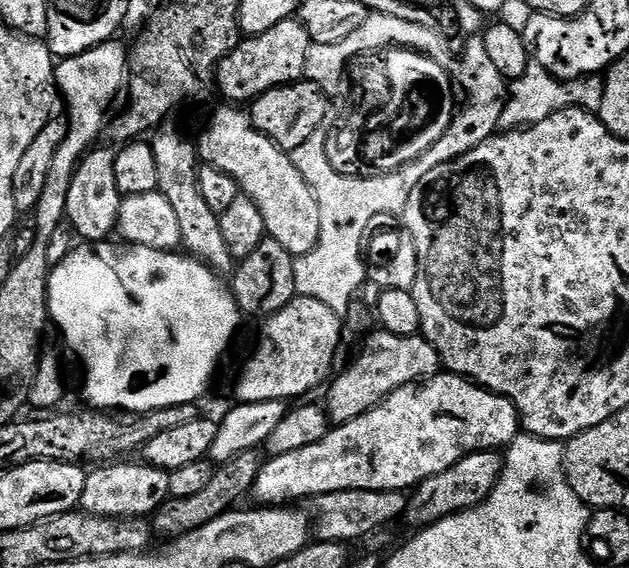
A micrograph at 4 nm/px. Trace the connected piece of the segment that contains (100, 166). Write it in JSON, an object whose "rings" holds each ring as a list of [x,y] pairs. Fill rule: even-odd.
{"rings":[[[110,146],[91,149],[76,168],[67,191],[67,210],[65,217],[73,226],[75,233],[89,243],[107,241],[117,229],[119,206],[122,199],[115,181],[114,162],[117,151]]]}

